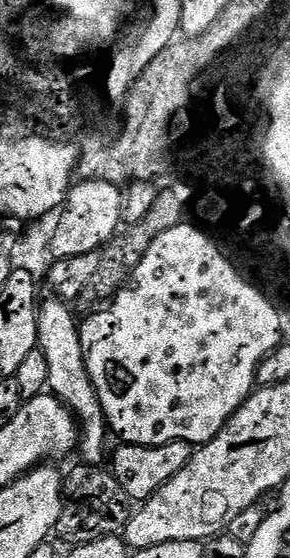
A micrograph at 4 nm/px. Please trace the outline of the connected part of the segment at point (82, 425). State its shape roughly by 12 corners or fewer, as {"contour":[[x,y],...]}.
{"contour":[[60,299],[40,306],[48,392],[79,422],[80,460],[101,465],[111,430],[81,326]]}

